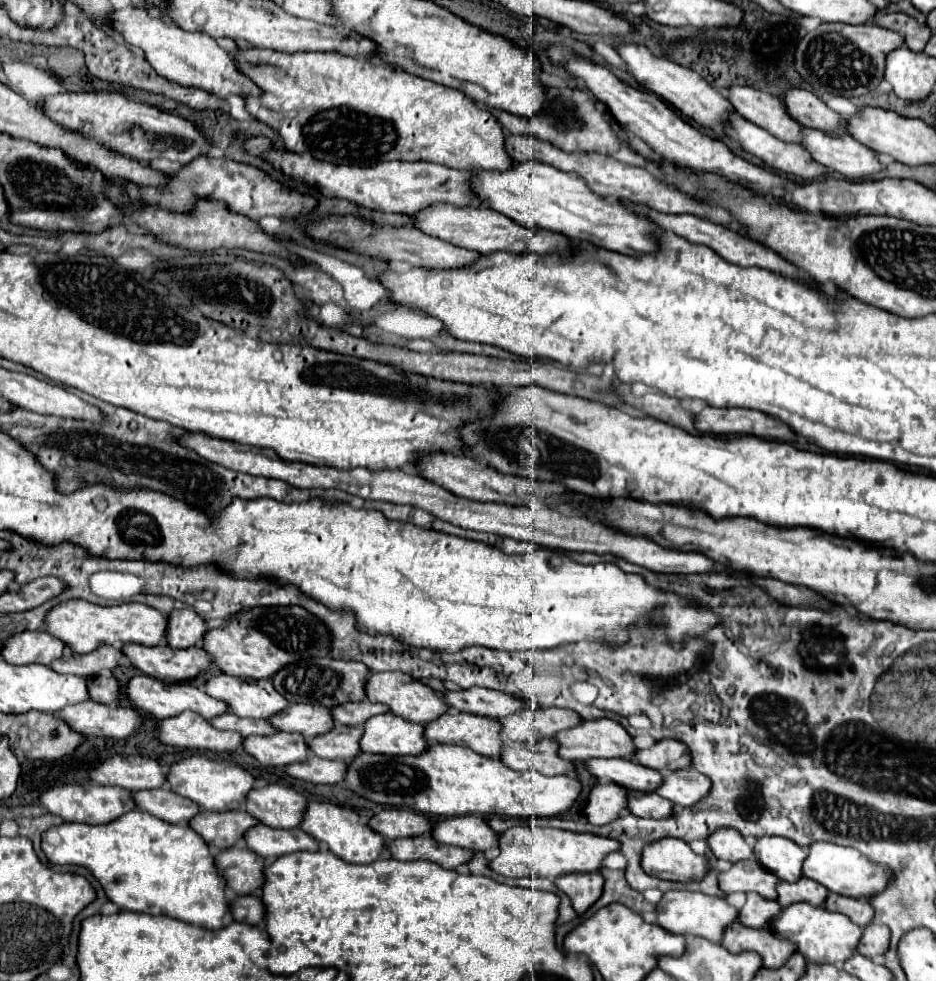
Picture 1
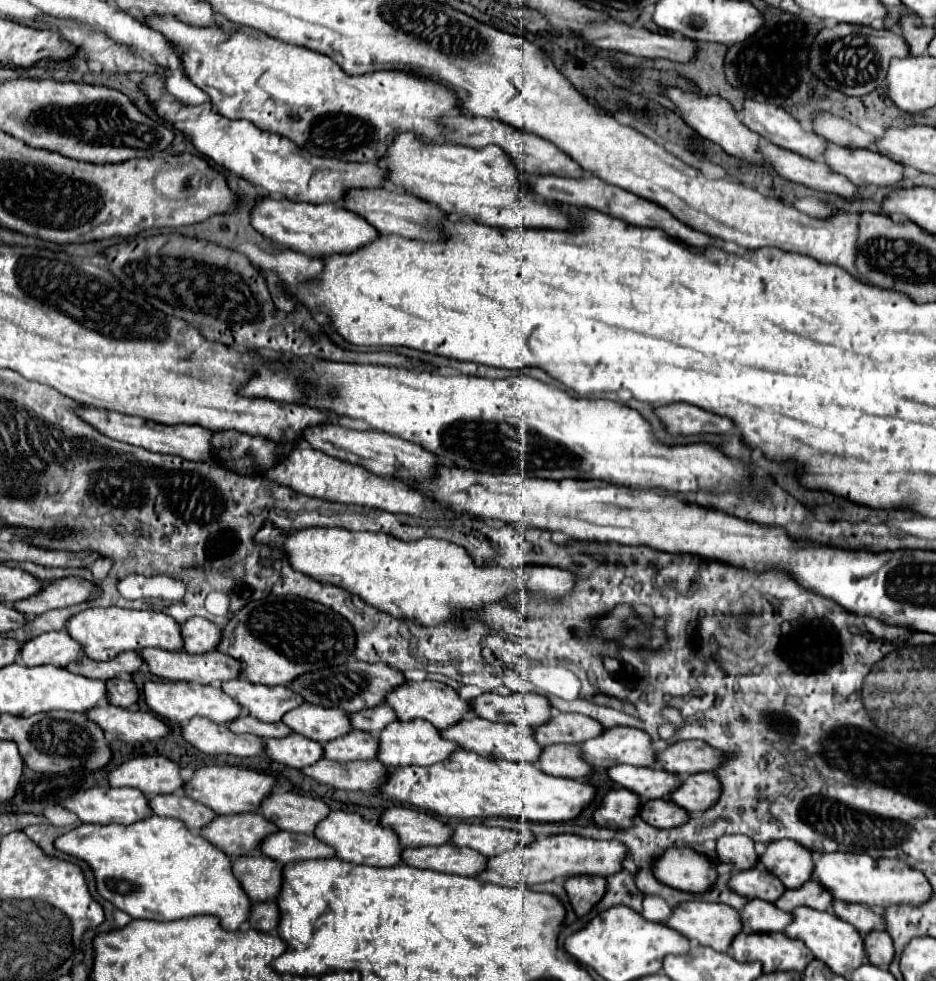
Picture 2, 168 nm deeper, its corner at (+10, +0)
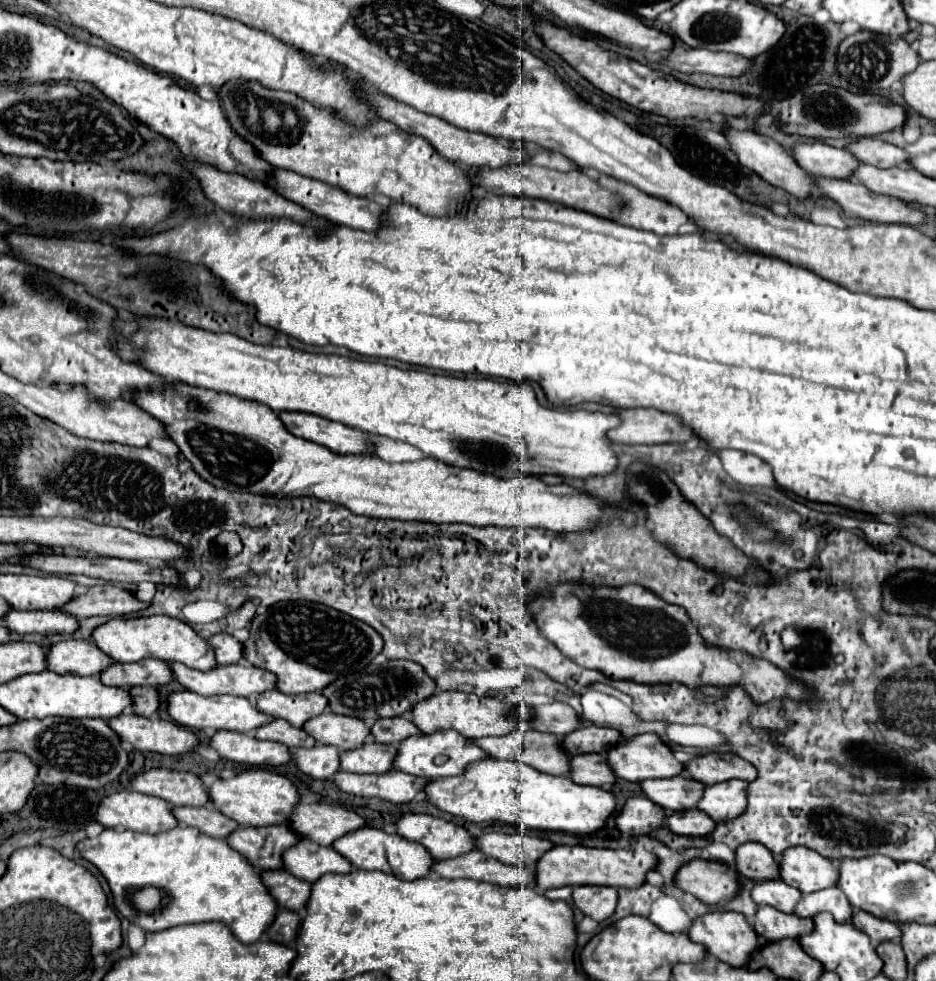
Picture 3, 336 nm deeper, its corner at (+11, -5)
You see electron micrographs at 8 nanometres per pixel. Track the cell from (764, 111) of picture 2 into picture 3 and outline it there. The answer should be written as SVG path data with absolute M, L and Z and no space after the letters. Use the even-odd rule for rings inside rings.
M802 142L792 150L794 160L814 176L852 180L856 168L860 166L858 158L848 150L828 146L824 142Z

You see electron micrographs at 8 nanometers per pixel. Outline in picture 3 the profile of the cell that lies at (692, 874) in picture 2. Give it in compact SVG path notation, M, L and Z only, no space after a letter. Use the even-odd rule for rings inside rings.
M696 858L678 870L676 886L710 906L732 900L740 888L738 872L734 868L702 858Z

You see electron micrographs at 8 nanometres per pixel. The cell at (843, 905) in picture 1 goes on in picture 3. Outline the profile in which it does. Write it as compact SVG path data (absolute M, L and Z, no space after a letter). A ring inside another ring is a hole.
M862 910L854 914L852 924L856 928L860 928L862 932L866 932L874 946L878 946L880 942L886 942L886 940L898 942L900 936L902 936L902 930L900 930L898 924L894 924L890 920L884 920L884 918L876 918L876 916L872 916L868 912L862 912Z

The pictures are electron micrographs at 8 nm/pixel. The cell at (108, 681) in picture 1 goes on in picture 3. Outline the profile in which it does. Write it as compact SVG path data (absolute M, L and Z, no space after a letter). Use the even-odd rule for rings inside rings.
M136 686L130 688L134 698L134 712L142 716L152 716L160 706L160 694L154 686Z

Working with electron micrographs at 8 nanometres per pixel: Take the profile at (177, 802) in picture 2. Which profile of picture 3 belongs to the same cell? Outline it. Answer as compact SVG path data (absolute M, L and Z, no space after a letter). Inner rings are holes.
M182 806L182 808L174 808L174 816L182 824L194 826L204 834L208 834L212 838L222 838L222 840L226 840L238 828L236 820L224 816L214 806L208 806L208 808L206 806L202 806L202 808Z

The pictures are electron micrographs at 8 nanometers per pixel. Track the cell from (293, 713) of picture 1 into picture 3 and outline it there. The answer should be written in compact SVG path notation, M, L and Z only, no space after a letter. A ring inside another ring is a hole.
M326 712L324 716L310 720L304 730L320 744L338 746L340 750L360 748L370 738L370 728L360 718L338 716L334 712Z

